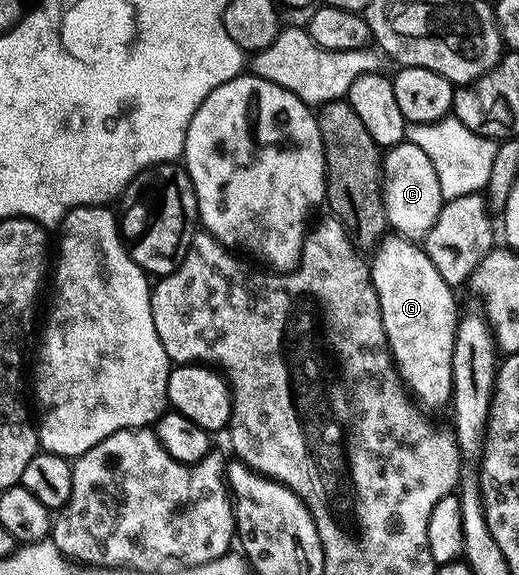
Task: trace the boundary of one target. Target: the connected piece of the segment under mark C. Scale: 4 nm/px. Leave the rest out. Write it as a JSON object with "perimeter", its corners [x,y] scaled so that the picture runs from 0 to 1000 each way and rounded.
{"perimeter":[[[775,247],[757,257],[740,259],[732,296],[734,350],[744,391],[767,410],[780,410],[798,421],[817,419],[854,353],[846,308],[838,304],[838,289],[830,289],[830,275],[823,275],[807,254]]]}

